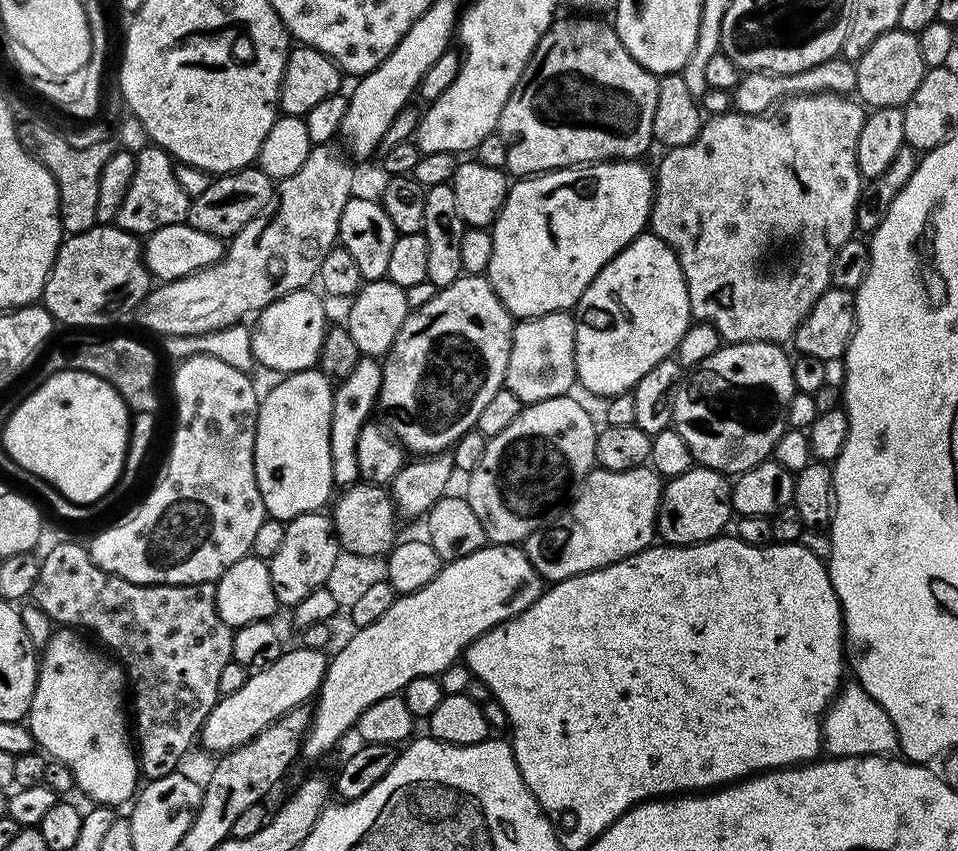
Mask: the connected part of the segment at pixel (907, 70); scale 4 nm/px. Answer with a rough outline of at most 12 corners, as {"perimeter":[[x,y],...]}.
{"perimeter":[[917,33],[882,34],[855,61],[855,95],[903,108],[926,71]]}

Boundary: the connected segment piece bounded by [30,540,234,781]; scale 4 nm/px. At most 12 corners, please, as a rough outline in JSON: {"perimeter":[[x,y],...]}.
{"perimeter":[[82,543],[31,603],[122,665],[145,781],[221,699],[216,585],[135,584]]}

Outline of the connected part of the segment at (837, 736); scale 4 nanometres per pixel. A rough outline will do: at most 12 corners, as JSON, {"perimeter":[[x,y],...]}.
{"perimeter":[[845,683],[822,721],[829,757],[887,757],[890,714]]}

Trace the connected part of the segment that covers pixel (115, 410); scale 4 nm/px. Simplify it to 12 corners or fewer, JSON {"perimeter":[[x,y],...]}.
{"perimeter":[[56,370],[2,447],[73,504],[117,487],[130,409],[94,374]]}

